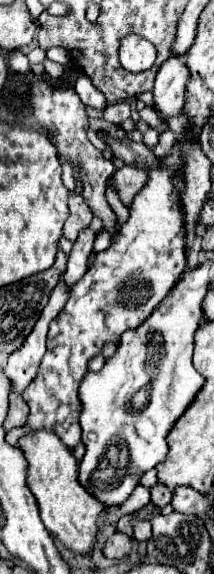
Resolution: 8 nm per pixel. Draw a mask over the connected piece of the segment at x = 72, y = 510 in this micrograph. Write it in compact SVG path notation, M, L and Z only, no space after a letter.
M46 428L28 432L26 436L20 438L18 444L28 462L28 488L36 496L44 526L66 548L78 554L86 554L96 542L98 512L102 512L104 506L80 486L78 464L72 456L72 450L56 436L56 432Z

